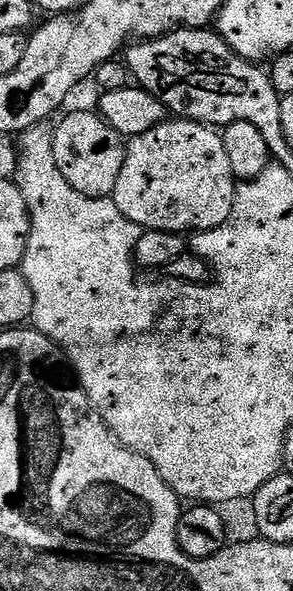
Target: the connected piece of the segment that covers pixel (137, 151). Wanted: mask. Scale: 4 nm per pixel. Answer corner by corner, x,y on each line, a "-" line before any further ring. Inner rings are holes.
167,119
152,127
152,131
144,131
144,135
129,138
124,167
120,167
120,179
116,179
112,199
125,217
144,231
155,229
186,235
199,229
220,227
232,215
235,192
236,178
224,152
221,132
198,121

